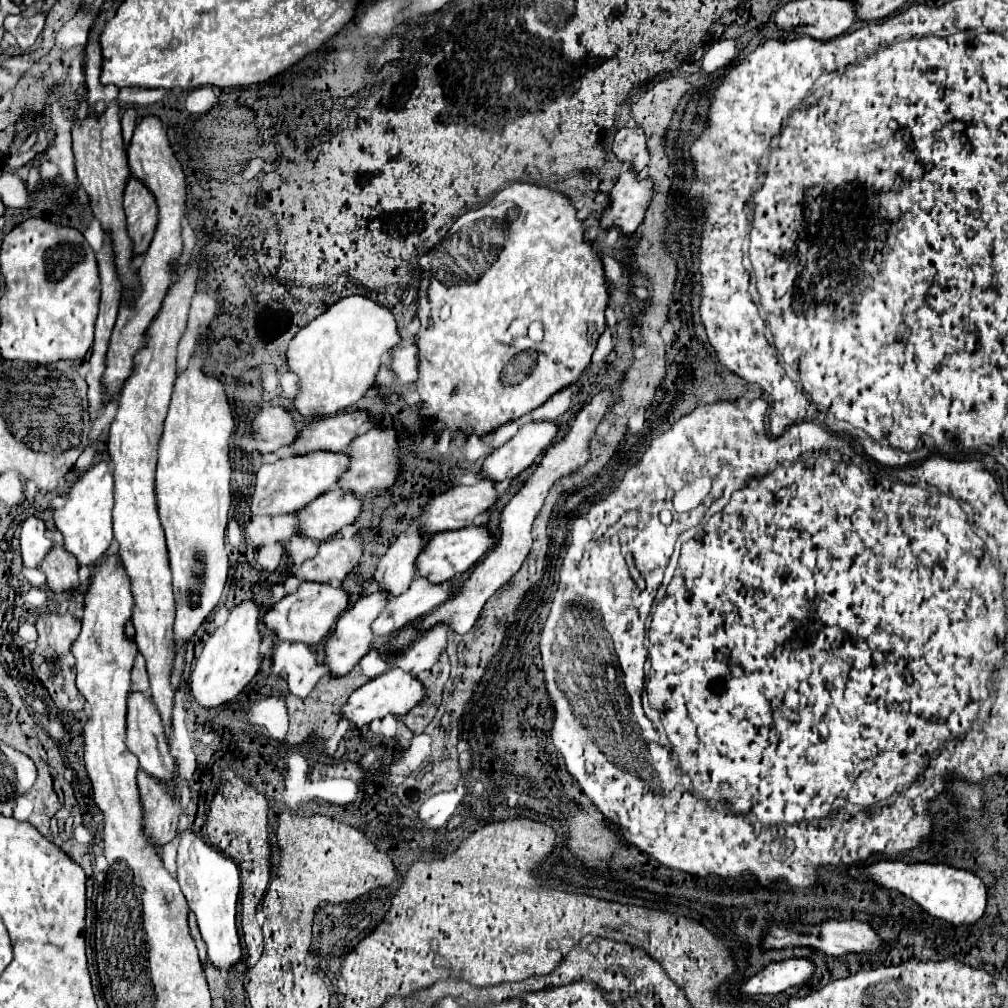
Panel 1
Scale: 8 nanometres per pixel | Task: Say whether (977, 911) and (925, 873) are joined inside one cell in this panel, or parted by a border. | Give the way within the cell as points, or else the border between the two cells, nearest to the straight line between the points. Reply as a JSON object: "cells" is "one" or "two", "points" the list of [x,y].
{"cells":"one","points":[[941,881]]}

